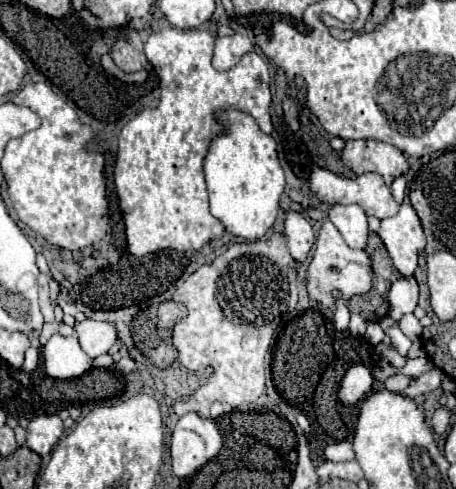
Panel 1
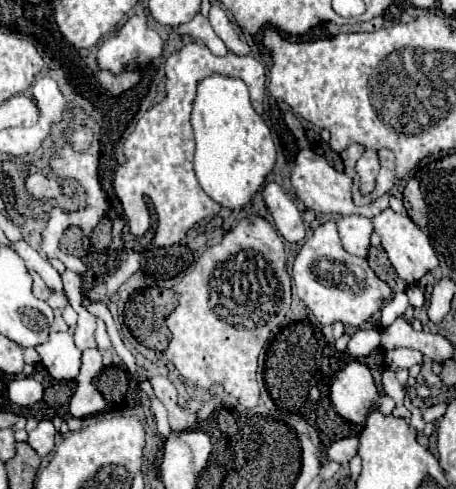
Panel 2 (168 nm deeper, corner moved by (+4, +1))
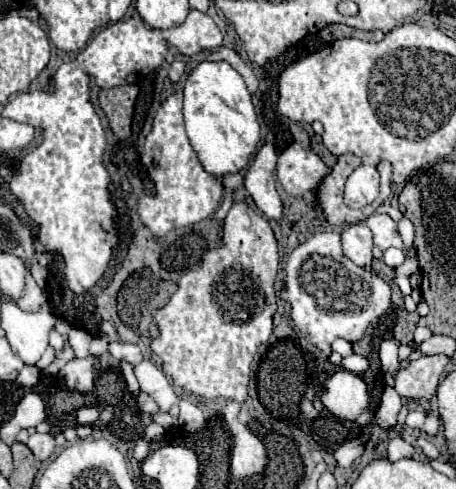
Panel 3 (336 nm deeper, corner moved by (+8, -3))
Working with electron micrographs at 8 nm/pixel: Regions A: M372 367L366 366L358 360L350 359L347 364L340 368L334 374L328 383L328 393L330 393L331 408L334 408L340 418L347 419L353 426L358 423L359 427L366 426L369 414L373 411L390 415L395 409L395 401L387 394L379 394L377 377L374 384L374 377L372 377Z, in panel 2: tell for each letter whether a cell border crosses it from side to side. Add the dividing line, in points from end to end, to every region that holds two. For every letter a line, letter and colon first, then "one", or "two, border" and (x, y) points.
A: one

